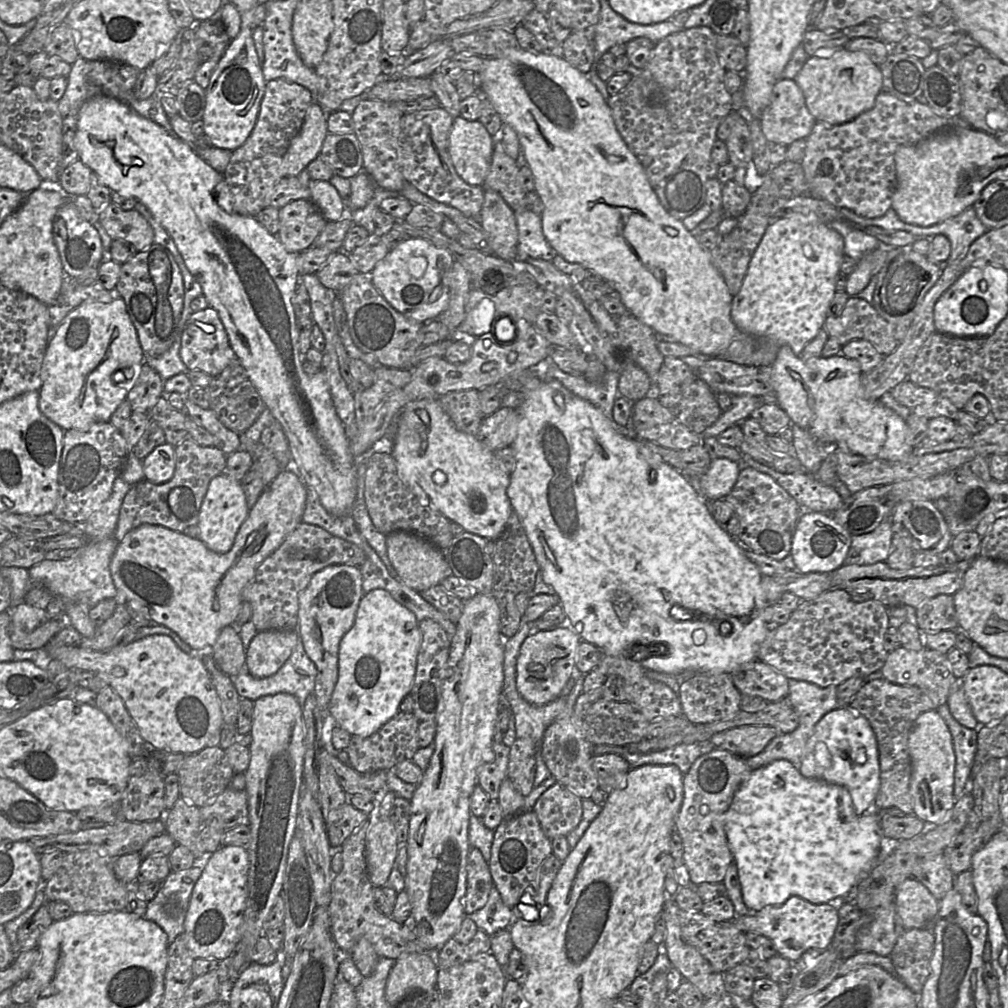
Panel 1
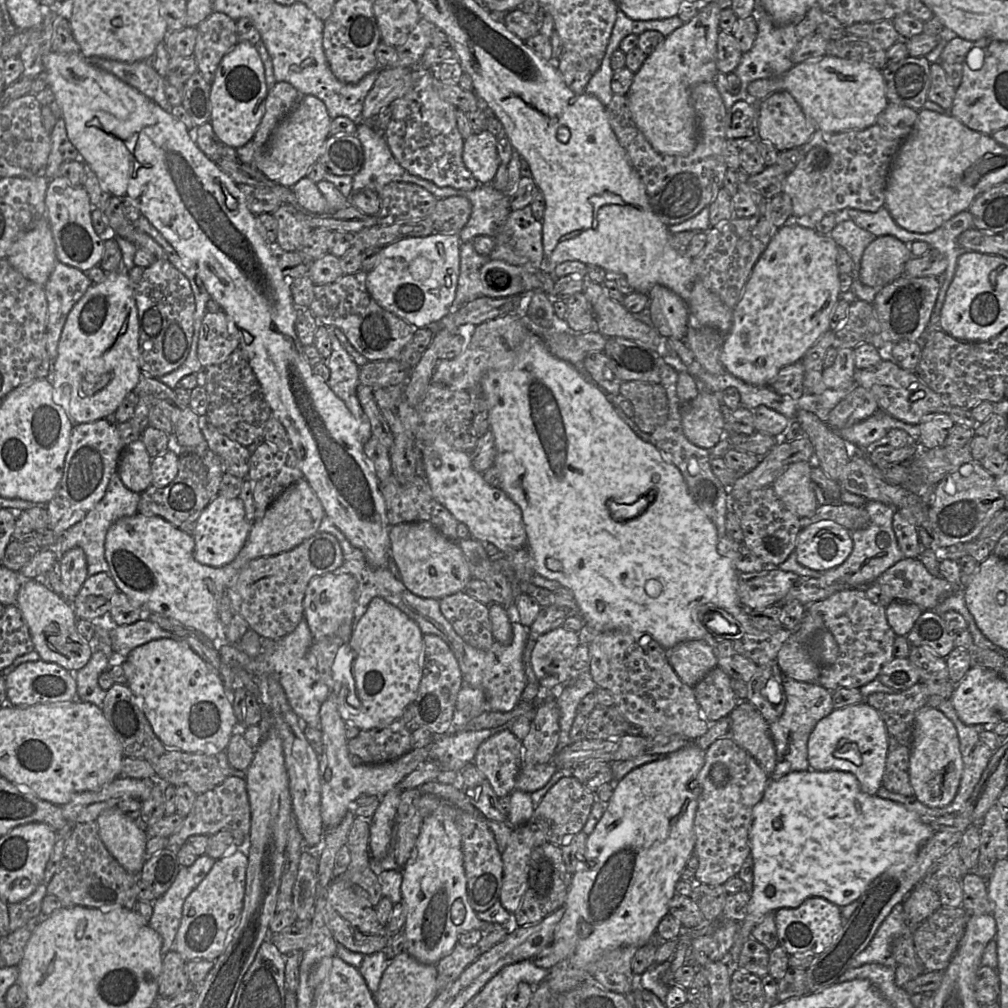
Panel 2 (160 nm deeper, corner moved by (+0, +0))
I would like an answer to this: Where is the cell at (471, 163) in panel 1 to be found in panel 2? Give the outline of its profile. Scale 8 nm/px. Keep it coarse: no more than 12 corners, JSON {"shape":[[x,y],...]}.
{"shape":[[488,130],[464,140],[462,159],[480,184],[490,184],[501,164]]}

